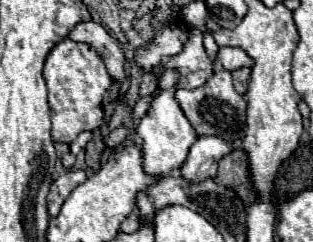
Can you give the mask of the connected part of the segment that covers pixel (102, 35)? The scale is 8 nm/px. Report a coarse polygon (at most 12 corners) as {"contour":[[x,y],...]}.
{"contour":[[78,24],[74,42],[90,44],[104,60],[108,74],[124,80],[120,42],[100,24]]}

